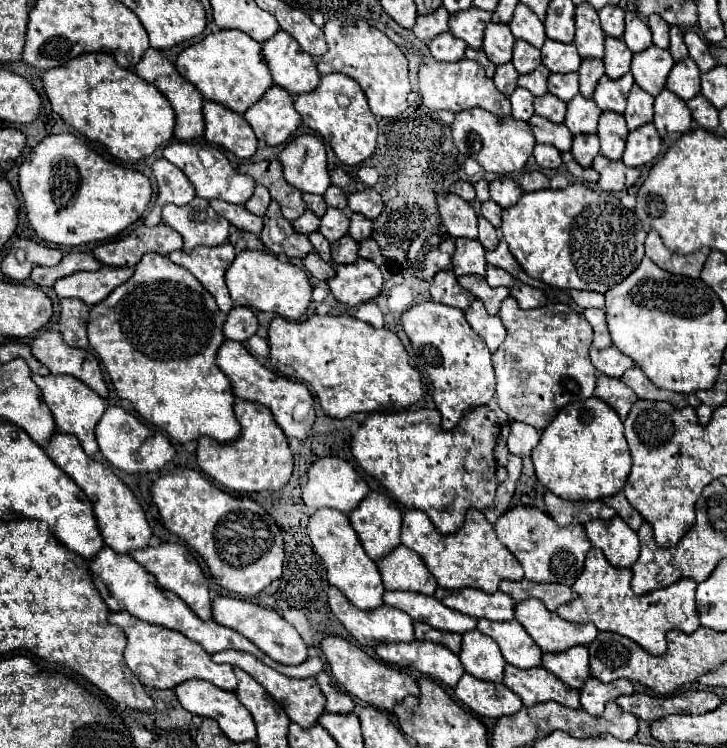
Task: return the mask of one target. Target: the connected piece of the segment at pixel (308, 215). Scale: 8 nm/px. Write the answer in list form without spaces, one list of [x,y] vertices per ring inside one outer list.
[[[306,210],[300,218],[296,218],[294,222],[294,230],[296,232],[302,232],[302,234],[310,234],[310,232],[316,232],[320,228],[320,218],[312,212],[312,210]]]

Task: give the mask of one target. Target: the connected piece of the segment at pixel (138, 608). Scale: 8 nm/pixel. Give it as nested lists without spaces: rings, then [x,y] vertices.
[[[104,546],[102,552],[90,562],[90,572],[92,572],[92,580],[94,580],[100,596],[104,598],[104,602],[108,604],[108,608],[112,612],[130,612],[132,616],[146,620],[150,624],[160,624],[170,630],[178,630],[184,636],[188,636],[190,640],[198,642],[208,654],[216,654],[216,652],[224,652],[224,650],[242,650],[242,652],[254,654],[266,666],[270,666],[290,678],[314,678],[318,672],[324,670],[324,664],[320,658],[308,658],[300,666],[280,666],[278,662],[272,662],[272,658],[268,658],[266,654],[260,654],[260,650],[256,650],[256,646],[252,646],[252,642],[248,642],[246,638],[240,638],[240,634],[236,634],[234,630],[228,630],[226,626],[220,626],[218,622],[200,620],[196,614],[192,614],[192,610],[182,602],[180,596],[176,596],[170,590],[160,588],[156,584],[156,578],[152,574],[148,574],[128,554],[116,554],[112,548]]]

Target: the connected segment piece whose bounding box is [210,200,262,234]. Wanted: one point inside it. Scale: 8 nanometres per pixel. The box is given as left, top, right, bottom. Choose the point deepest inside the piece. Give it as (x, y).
(238, 215)

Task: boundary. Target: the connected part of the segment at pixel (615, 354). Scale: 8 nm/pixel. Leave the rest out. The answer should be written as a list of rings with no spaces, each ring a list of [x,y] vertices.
[[[610,346],[608,350],[590,348],[590,360],[592,360],[592,364],[598,372],[602,372],[606,376],[612,376],[612,378],[620,378],[628,368],[634,366],[632,358],[628,358],[626,354],[622,354],[614,346]]]

